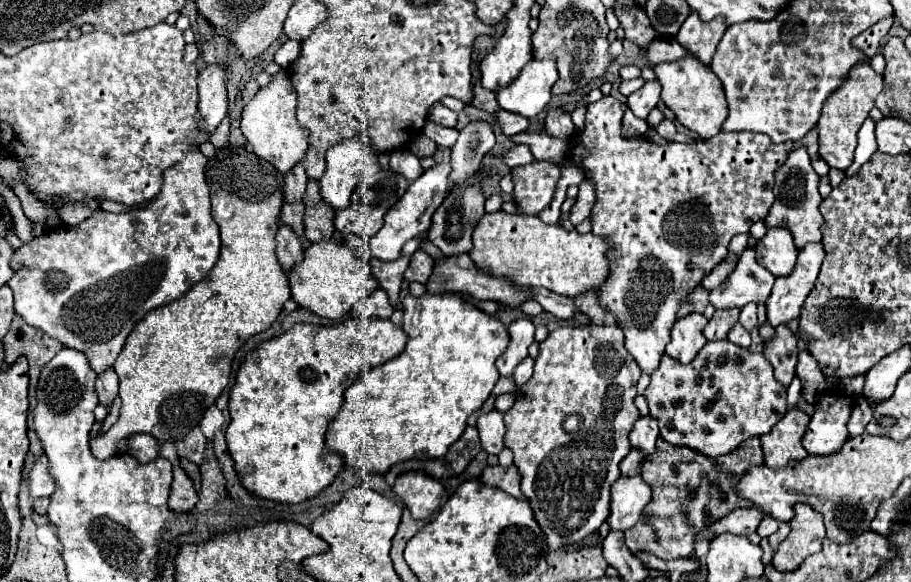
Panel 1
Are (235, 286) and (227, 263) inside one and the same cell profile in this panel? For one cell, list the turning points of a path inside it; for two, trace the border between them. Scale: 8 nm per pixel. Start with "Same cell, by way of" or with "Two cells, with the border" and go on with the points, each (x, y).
Same cell, by way of (236, 280)

